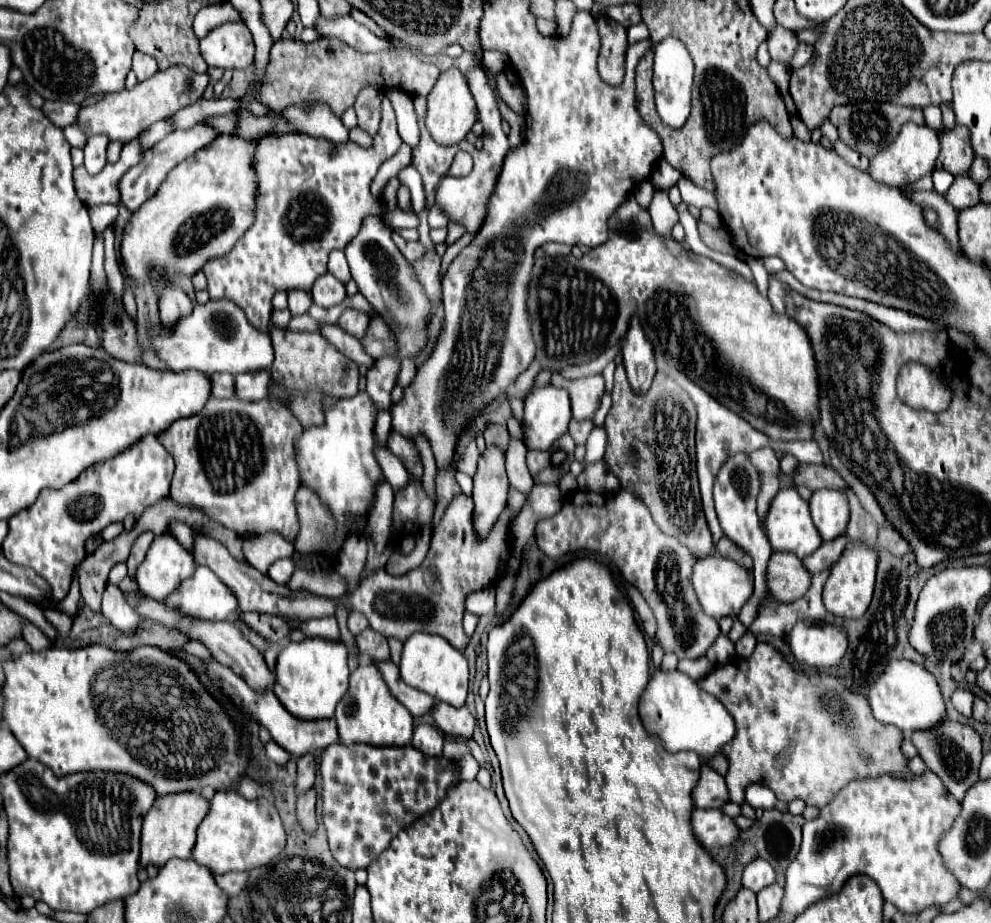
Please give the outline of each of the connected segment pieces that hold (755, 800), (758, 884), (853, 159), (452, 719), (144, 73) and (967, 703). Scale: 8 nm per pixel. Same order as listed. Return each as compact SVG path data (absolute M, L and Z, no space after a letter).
M753 783L746 788L746 802L755 809L771 809L777 802L775 793L765 785Z
M758 857L758 859L754 859L752 863L746 865L744 877L742 877L742 885L746 889L752 889L754 893L758 893L770 883L774 883L774 869L768 861Z
M838 139L838 141L834 141L834 151L836 151L836 153L838 153L846 163L850 163L852 167L858 167L860 171L868 171L870 159L868 159L868 157L864 157L864 155L860 155L858 151L850 149L848 145L844 145L840 139Z
M438 703L432 711L436 725L454 737L464 737L470 739L474 733L474 717L470 715L470 711L466 707L452 707L446 703Z
M136 51L136 53L134 53L132 71L136 73L138 81L144 81L144 79L152 77L152 75L156 73L156 69L158 69L158 67L156 67L154 57L150 57L150 55L146 55L146 53L140 53L140 51Z
M960 685L960 687L954 691L954 695L952 695L952 703L954 703L956 711L960 711L960 713L966 715L966 717L972 715L972 699L974 699L974 695L970 693L970 689L966 689L966 687L962 687L962 685Z

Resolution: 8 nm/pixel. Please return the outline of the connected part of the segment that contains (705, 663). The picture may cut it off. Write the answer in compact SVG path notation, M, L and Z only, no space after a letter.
M702 657L702 659L696 659L696 661L678 661L678 669L680 671L684 671L686 675L690 675L692 679L702 679L704 675L708 675L708 671L710 671L710 661L706 659L706 657Z

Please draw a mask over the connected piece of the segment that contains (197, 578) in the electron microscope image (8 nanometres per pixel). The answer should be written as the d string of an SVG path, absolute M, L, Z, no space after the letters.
M196 567L196 573L188 579L184 579L168 599L164 599L168 605L176 605L176 609L184 609L184 613L194 617L208 617L208 621L224 621L232 613L236 613L238 603L234 593L208 569L208 567Z

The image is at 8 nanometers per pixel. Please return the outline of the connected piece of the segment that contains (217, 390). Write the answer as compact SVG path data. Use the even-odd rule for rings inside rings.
M210 373L212 379L212 397L230 399L234 397L234 377L228 373Z

